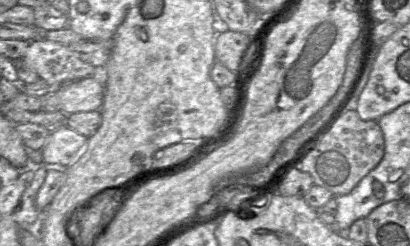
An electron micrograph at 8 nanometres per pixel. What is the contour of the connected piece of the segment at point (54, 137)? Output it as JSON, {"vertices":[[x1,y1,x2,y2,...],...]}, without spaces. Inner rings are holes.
{"vertices":[[66,125,51,131,45,146,41,150,43,163,69,167,81,155,87,145,87,140,88,137]]}

